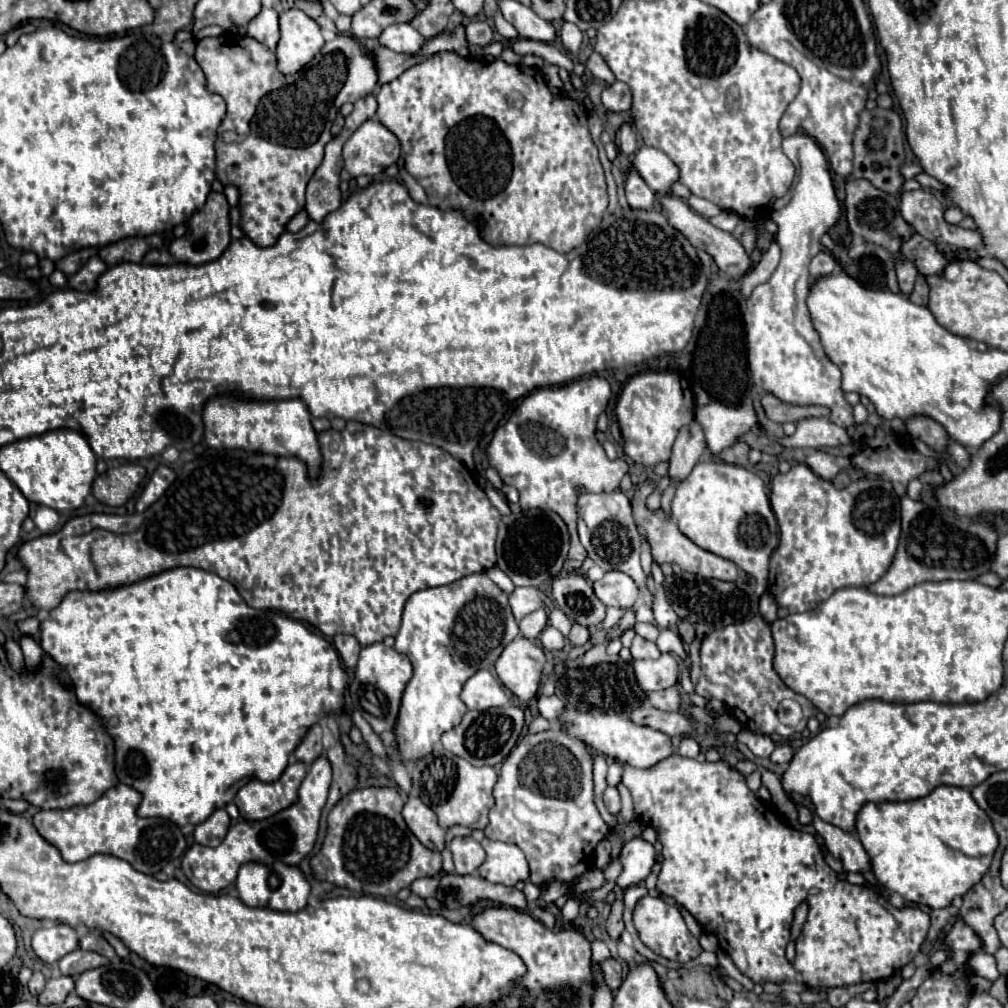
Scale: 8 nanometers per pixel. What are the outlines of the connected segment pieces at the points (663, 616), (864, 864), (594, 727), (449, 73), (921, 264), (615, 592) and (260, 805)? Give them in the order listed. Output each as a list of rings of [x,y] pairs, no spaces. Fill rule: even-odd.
[[[653,564],[653,580],[655,580],[655,604],[653,604],[653,616],[655,616],[655,624],[659,628],[667,628],[673,630],[679,624],[679,616],[673,612],[671,604],[665,598],[665,590],[663,590],[663,572],[657,564]]]
[[[813,816],[811,826],[825,838],[825,846],[827,850],[843,862],[843,868],[847,872],[865,872],[869,870],[869,856],[863,848],[863,844],[859,842],[855,832],[845,832],[817,816]]]
[[[565,708],[559,716],[559,724],[563,726],[563,732],[567,736],[589,744],[589,748],[593,748],[597,754],[625,762],[635,768],[651,768],[655,762],[661,762],[673,752],[673,746],[667,734],[653,730],[649,726],[637,726],[633,720],[623,718],[619,714],[591,714],[591,712]]]
[[[439,52],[439,54],[433,54],[431,58],[425,58],[421,64],[415,64],[415,66],[411,66],[409,70],[405,70],[399,78],[395,78],[393,82],[389,82],[389,84],[383,84],[381,86],[381,92],[379,92],[379,96],[377,96],[377,102],[379,102],[379,108],[377,108],[377,118],[379,118],[379,122],[385,126],[385,128],[389,128],[397,138],[399,138],[399,142],[401,142],[401,150],[403,150],[403,156],[405,156],[405,170],[413,176],[413,178],[417,178],[417,182],[425,188],[425,192],[427,192],[427,198],[429,198],[429,204],[431,206],[435,206],[435,208],[441,208],[441,210],[461,210],[463,214],[465,214],[465,218],[469,220],[469,222],[473,222],[477,228],[479,228],[479,234],[481,234],[481,238],[485,240],[485,242],[489,242],[491,246],[523,246],[523,244],[545,244],[545,246],[549,246],[549,248],[553,248],[555,250],[555,242],[559,244],[559,252],[569,252],[569,250],[573,250],[573,248],[577,248],[577,246],[581,246],[583,242],[585,242],[585,238],[587,238],[587,234],[595,228],[595,226],[599,226],[599,222],[601,222],[601,218],[603,218],[603,214],[605,214],[605,210],[607,210],[607,184],[605,184],[605,174],[603,174],[603,166],[601,166],[601,162],[599,162],[599,154],[597,154],[597,146],[593,144],[593,140],[591,140],[591,136],[589,136],[589,128],[587,128],[587,110],[585,110],[585,106],[581,106],[581,104],[573,104],[569,98],[555,98],[551,92],[549,92],[549,88],[545,86],[545,82],[543,82],[543,78],[541,78],[541,74],[539,74],[539,70],[535,70],[535,68],[529,68],[529,66],[511,66],[511,64],[505,64],[505,62],[501,62],[501,60],[493,60],[493,62],[485,62],[485,60],[473,60],[473,58],[461,58],[461,56],[457,56],[457,54],[453,54],[453,52]],[[555,154],[579,154],[579,162],[569,162],[569,158],[559,158],[559,160],[555,160]],[[567,180],[575,180],[575,184],[577,184],[577,188],[575,186],[571,186],[571,198],[567,198],[563,192],[567,192]]]
[[[917,232],[905,240],[901,244],[901,254],[913,262],[913,266],[923,274],[939,274],[939,270],[943,270],[943,266],[947,264],[947,260],[943,258],[941,252],[937,252],[935,244],[925,240],[923,236],[919,236]]]
[[[607,572],[601,580],[593,582],[593,590],[605,606],[615,608],[631,608],[641,596],[633,578],[623,572]]]
[[[291,760],[279,780],[267,784],[259,780],[247,782],[235,796],[235,806],[245,820],[265,820],[297,802],[297,790],[305,778],[307,766]]]

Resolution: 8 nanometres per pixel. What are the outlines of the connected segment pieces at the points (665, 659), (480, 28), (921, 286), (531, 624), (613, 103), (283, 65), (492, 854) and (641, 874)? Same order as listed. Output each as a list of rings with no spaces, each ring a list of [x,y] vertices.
[[[661,654],[657,660],[633,662],[635,678],[639,678],[639,686],[643,690],[665,690],[679,680],[679,662],[673,654]]]
[[[471,20],[465,24],[465,36],[469,46],[487,46],[493,40],[493,30],[485,20]]]
[[[919,276],[919,278],[917,278],[917,282],[915,282],[915,290],[913,290],[913,294],[909,296],[909,300],[911,300],[911,302],[915,302],[915,304],[925,306],[925,304],[927,304],[927,296],[929,296],[929,290],[927,290],[925,278],[923,278],[923,276]]]
[[[539,608],[537,612],[525,616],[525,618],[519,622],[519,630],[521,630],[519,634],[521,634],[523,638],[535,640],[535,638],[545,630],[545,626],[547,626],[547,614],[545,614],[543,608]]]
[[[617,80],[607,90],[603,90],[601,102],[609,112],[629,112],[631,110],[631,102],[633,102],[631,90],[629,90],[627,84]]]
[[[285,10],[279,16],[281,40],[277,44],[277,68],[283,74],[299,72],[323,48],[325,40],[315,20],[301,10]]]
[[[483,838],[481,842],[487,858],[479,866],[479,876],[493,884],[515,886],[519,880],[529,878],[529,866],[525,854],[515,844],[505,844],[497,840]]]
[[[633,838],[623,846],[619,860],[623,864],[623,872],[616,880],[617,886],[635,886],[649,876],[655,864],[655,848],[643,838]]]

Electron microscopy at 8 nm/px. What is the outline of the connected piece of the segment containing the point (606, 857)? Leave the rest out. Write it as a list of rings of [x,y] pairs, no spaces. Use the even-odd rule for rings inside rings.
[[[603,838],[595,848],[595,866],[605,868],[611,862],[611,842],[609,838]]]

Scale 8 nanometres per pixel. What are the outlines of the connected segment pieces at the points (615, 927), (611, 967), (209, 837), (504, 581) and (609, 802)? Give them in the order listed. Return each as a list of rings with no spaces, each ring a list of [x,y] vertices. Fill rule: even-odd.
[[[613,900],[611,914],[605,920],[605,932],[609,934],[611,940],[617,940],[623,930],[625,930],[625,924],[623,924],[623,902],[621,900]]]
[[[607,958],[599,966],[601,972],[603,972],[603,980],[605,980],[605,984],[609,986],[611,992],[615,992],[621,986],[621,982],[619,982],[619,966],[623,966],[623,964],[617,958]]]
[[[223,808],[215,810],[205,822],[195,826],[195,842],[203,846],[219,846],[219,842],[223,842],[229,830],[229,824],[231,824],[229,814]]]
[[[493,566],[493,568],[489,568],[487,570],[487,576],[503,590],[503,592],[507,592],[507,594],[511,594],[513,590],[515,590],[515,586],[513,586],[513,582],[507,578],[507,574],[503,574],[497,566]]]
[[[609,786],[609,788],[605,790],[605,794],[603,794],[603,800],[605,800],[605,806],[607,806],[607,810],[609,810],[611,814],[619,814],[621,800],[619,800],[619,792],[617,792],[617,788]]]

